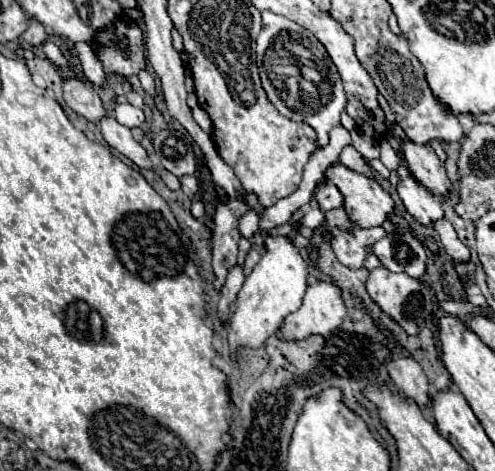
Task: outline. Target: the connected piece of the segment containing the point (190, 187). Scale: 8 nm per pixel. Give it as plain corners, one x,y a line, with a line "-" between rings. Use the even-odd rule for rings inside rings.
182,176
180,182
182,182
184,194
186,194
188,198
194,198
194,194
198,192
198,180
196,180
194,176

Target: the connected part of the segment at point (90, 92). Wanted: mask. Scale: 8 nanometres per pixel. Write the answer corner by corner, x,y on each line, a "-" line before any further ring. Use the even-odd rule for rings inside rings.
66,78
66,80
62,80
62,90
64,90
66,104
74,112
84,116
86,120
98,122
106,114
106,110
102,108
102,100
100,100
100,96
96,94
96,90
92,88
90,82

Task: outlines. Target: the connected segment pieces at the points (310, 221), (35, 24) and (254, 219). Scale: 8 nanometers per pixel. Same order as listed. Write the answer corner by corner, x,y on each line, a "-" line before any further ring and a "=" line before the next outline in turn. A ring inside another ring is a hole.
314,194
310,198
310,202
304,208
304,224
308,224
310,228
318,228
320,232
326,232
326,228
322,228
322,220
324,220
324,212
318,208
318,202
314,200
=
32,20
32,22
30,22
30,28
22,34
22,38
24,38
24,42
30,44
30,46
40,46
40,44
46,42
48,34
46,34
44,26
42,26
38,20
=
250,210
246,216
240,218
240,232
242,236
246,238
252,238
252,234
258,230
258,212
256,210

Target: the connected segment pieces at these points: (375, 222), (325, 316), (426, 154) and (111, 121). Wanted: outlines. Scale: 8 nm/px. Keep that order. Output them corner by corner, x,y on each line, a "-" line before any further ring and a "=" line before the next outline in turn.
336,162
326,168
326,180
340,188
344,198
344,210
356,228
372,228
386,222
386,216
394,212
394,200
376,180
370,180
344,164
=
316,280
308,284
302,306
286,316
280,336
284,340
300,340
312,334
330,334
346,318
342,290
330,280
=
408,140
400,142
400,148
410,164
414,178
420,184
426,184
426,188
430,188
430,192
434,192
436,196
446,196
452,190
452,182
446,176
444,162
430,146
420,146
=
106,114
106,116
98,122
98,128
100,128
104,140
106,140
112,148
116,148
120,154
124,154
126,158
130,158
138,168
156,168
156,166
152,164
152,160
148,158
146,150
132,138
130,128
122,126
116,118
112,118
112,116

